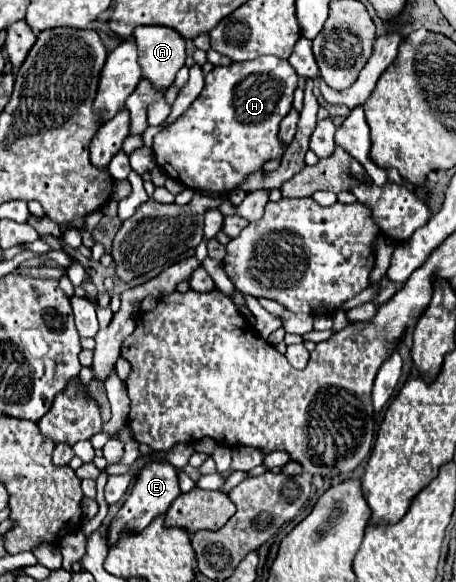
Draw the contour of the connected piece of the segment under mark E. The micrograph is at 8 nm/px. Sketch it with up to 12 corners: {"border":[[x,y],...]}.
{"border":[[148,462],[108,528],[144,530],[180,494],[178,470]]}

